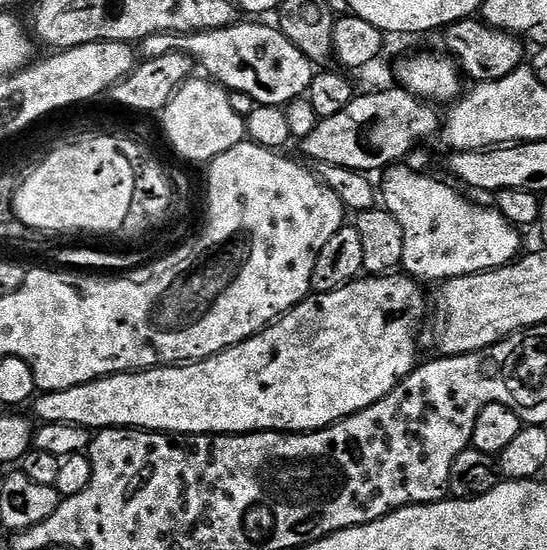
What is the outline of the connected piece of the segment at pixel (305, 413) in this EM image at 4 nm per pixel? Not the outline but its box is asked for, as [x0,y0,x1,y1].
[33,274,423,436]

